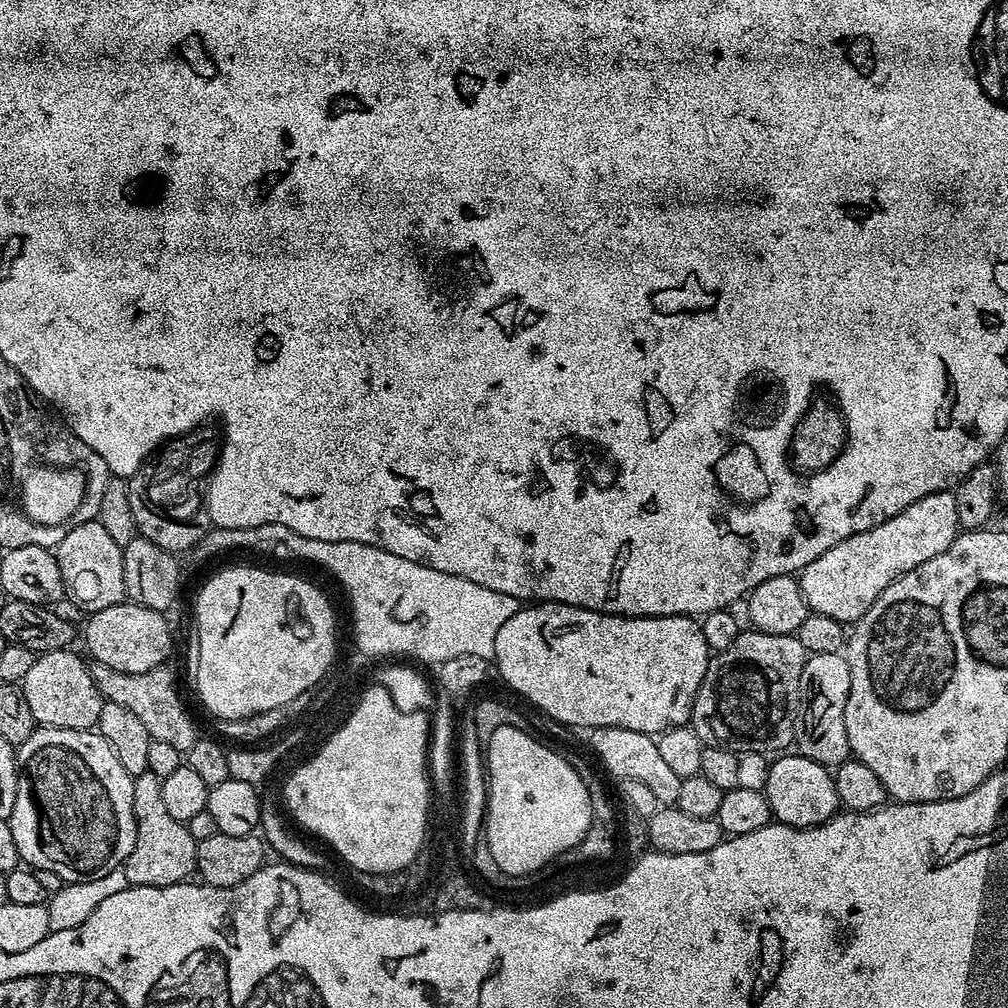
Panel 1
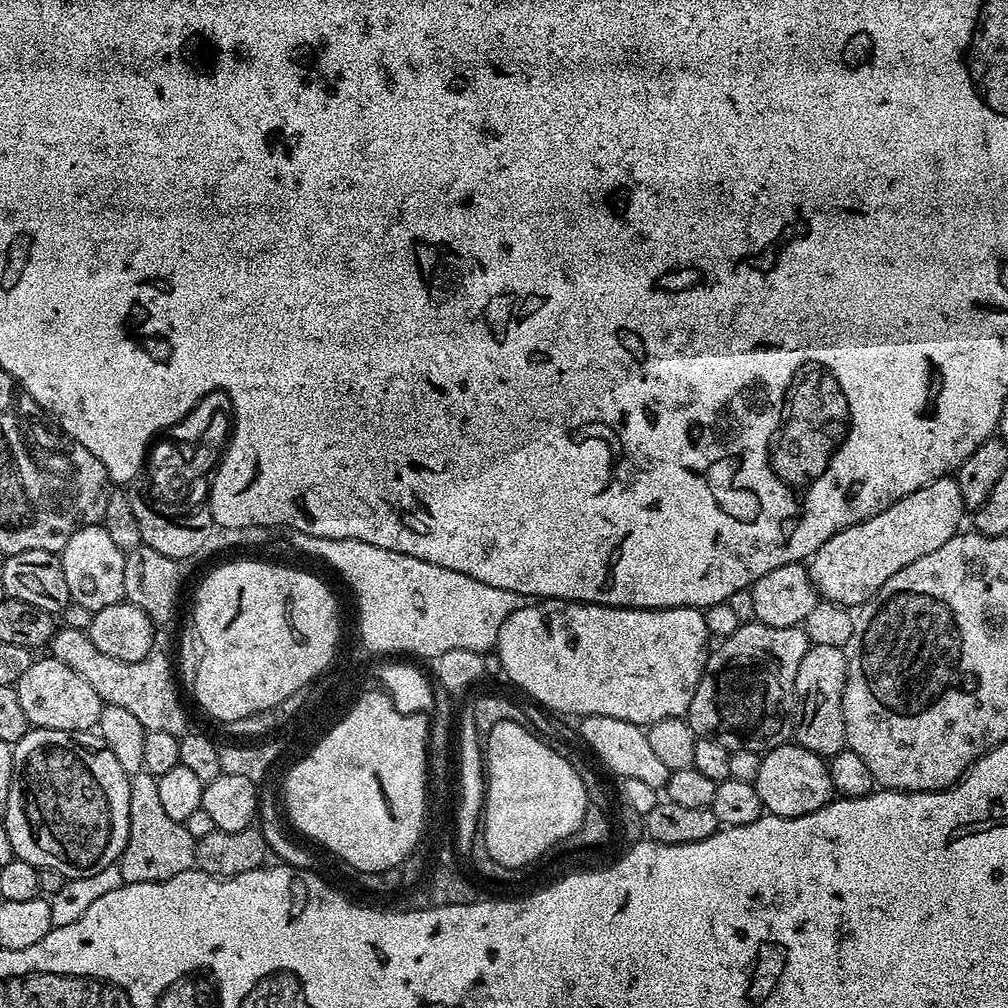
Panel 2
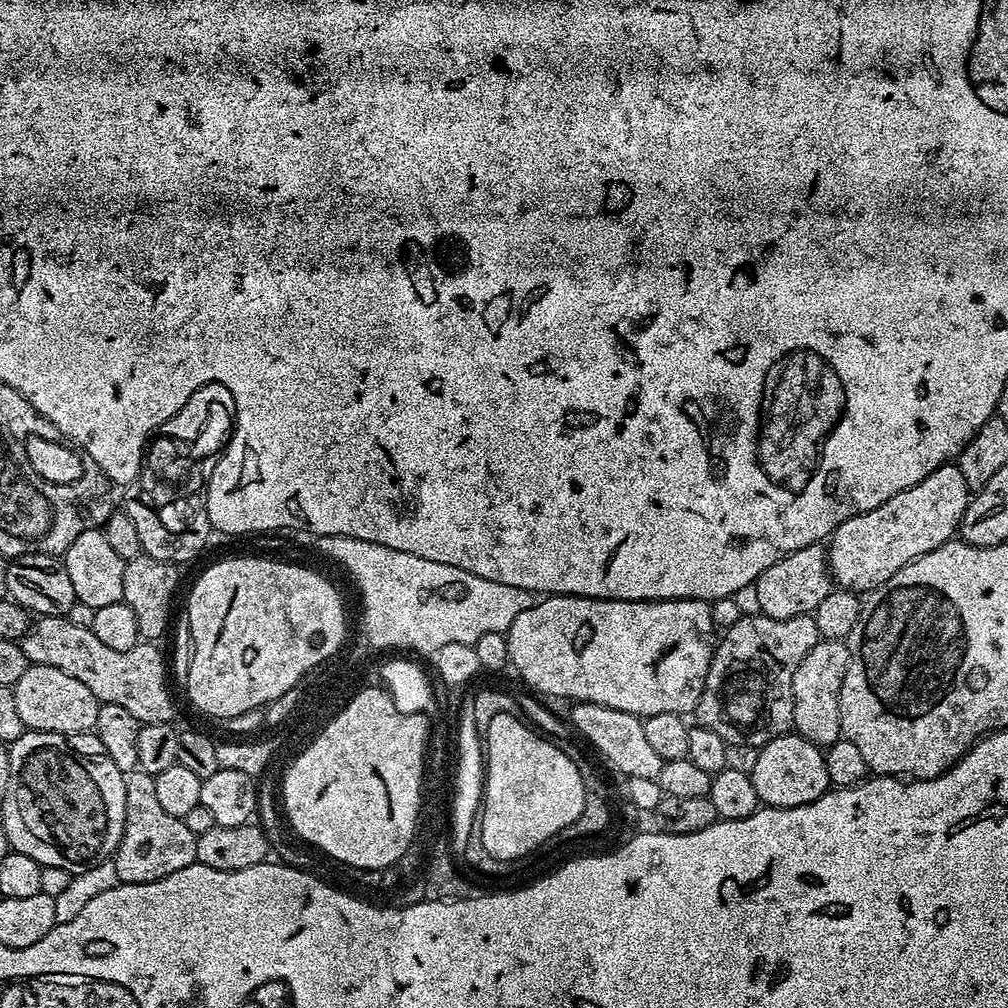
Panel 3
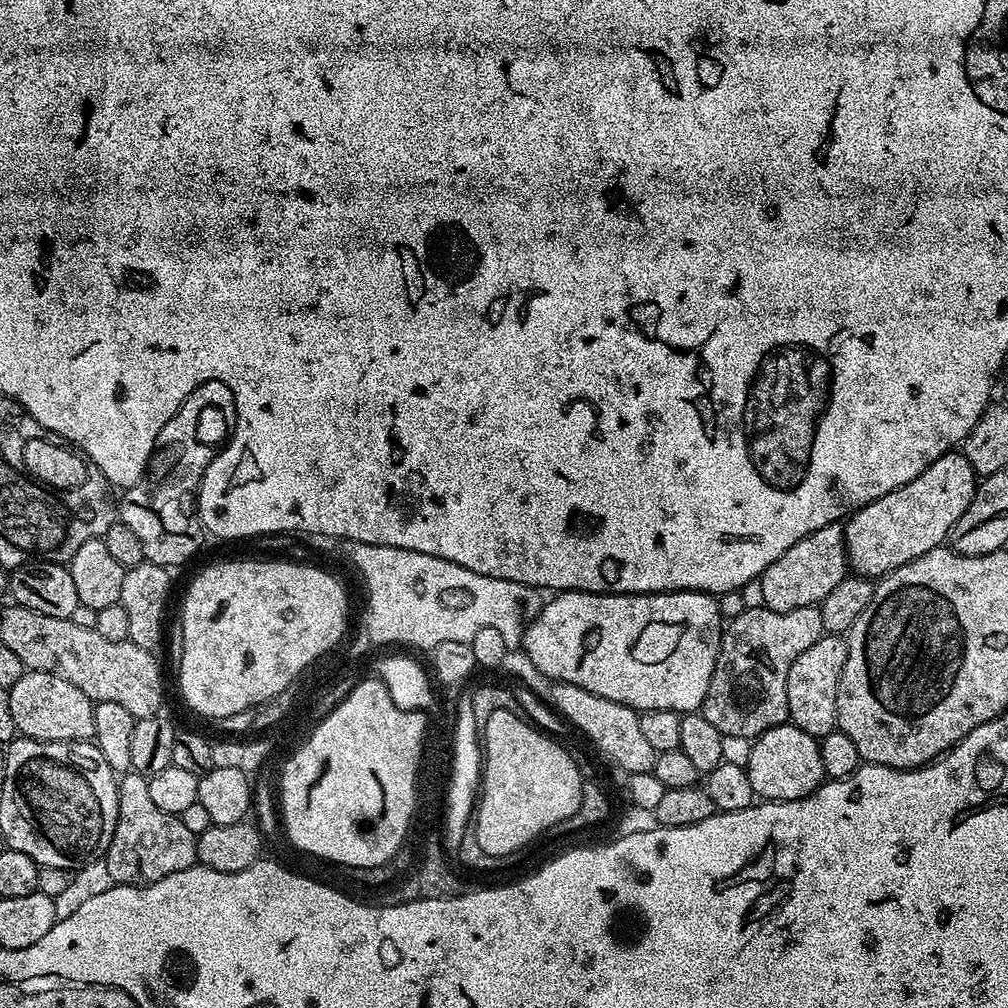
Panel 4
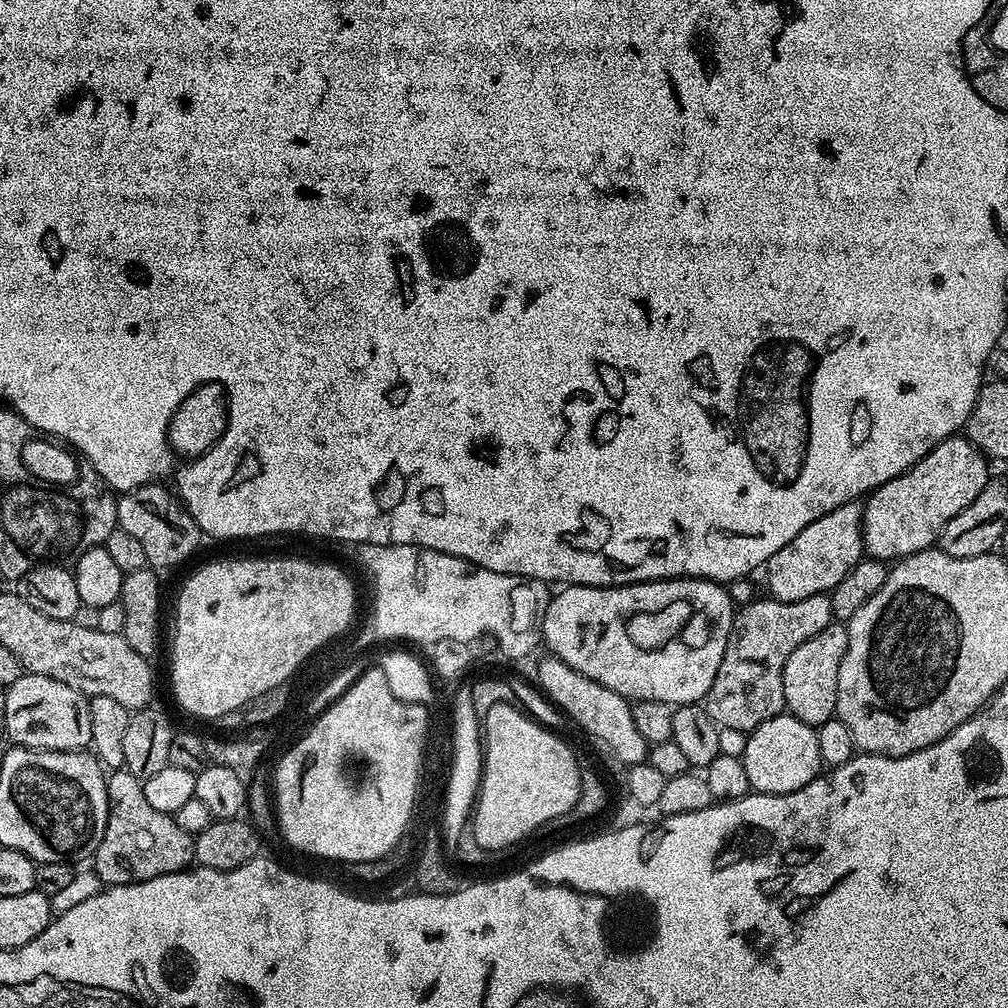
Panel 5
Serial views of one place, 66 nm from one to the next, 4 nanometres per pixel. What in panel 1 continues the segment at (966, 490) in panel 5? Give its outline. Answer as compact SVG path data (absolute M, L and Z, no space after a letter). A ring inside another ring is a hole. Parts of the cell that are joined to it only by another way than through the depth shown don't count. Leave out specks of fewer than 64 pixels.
M951 491L935 492L916 500L906 510L894 514L886 522L870 530L862 530L838 546L830 546L826 554L818 554L798 573L802 598L811 611L826 614L845 626L851 626L874 606L878 594L886 590L902 574L930 562L934 554L942 554L958 535L956 497Z

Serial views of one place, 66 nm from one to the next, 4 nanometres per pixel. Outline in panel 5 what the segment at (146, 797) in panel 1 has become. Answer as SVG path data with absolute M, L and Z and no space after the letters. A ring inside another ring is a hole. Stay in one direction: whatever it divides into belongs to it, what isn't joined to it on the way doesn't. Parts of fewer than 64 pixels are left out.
M116 770L107 777L108 781L108 821L106 834L94 857L94 871L101 885L137 884L150 878L185 871L193 863L192 841L178 826L175 815L154 810L146 802L146 794L141 781L126 770Z

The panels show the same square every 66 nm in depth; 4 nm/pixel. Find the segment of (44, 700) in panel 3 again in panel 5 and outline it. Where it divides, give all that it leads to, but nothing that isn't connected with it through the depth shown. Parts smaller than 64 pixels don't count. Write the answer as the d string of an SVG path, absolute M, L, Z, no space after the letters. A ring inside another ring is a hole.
M22 674L6 689L6 736L17 748L79 752L91 745L89 697L66 682Z

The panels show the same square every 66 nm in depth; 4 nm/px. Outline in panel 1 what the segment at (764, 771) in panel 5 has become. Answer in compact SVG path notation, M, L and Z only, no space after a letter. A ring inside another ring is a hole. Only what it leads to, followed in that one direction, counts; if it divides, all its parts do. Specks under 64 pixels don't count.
M780 754L768 768L762 791L768 800L773 817L792 828L813 828L836 815L841 807L833 773L818 762L799 754Z

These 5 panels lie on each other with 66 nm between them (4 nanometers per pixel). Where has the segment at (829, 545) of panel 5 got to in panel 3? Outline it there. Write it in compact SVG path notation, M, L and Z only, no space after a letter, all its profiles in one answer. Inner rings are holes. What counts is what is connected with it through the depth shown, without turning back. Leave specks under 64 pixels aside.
M823 543L802 546L802 550L786 554L758 577L754 585L759 615L779 620L811 614L818 602L822 602L822 598L833 590L834 581L828 571L828 557Z

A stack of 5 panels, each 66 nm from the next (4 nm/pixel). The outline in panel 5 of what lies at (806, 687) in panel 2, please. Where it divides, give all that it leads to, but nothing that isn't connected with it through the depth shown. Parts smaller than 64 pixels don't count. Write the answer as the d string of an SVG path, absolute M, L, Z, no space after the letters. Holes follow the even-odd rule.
M833 622L826 626L826 630L814 634L814 638L806 638L806 642L802 642L802 646L786 658L786 666L782 670L782 694L787 715L813 726L825 724L836 716L838 670L842 666L847 645L847 627L843 623Z

